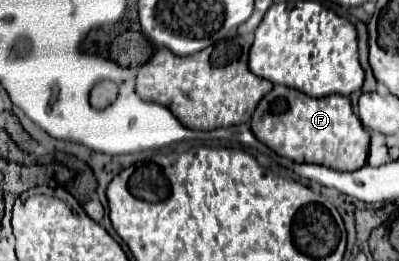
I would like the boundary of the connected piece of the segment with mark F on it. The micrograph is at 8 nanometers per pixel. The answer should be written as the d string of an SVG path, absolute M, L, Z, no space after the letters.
M275 85L257 105L251 119L251 131L277 155L301 163L321 163L339 171L357 171L367 163L369 155L369 135L353 113L351 101L343 95L315 99L291 87Z

